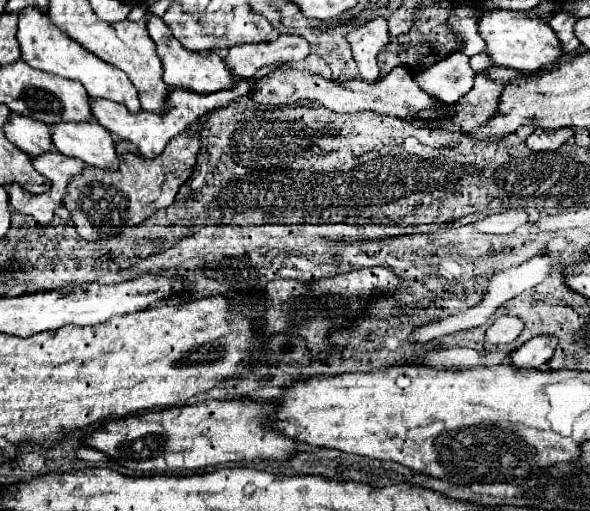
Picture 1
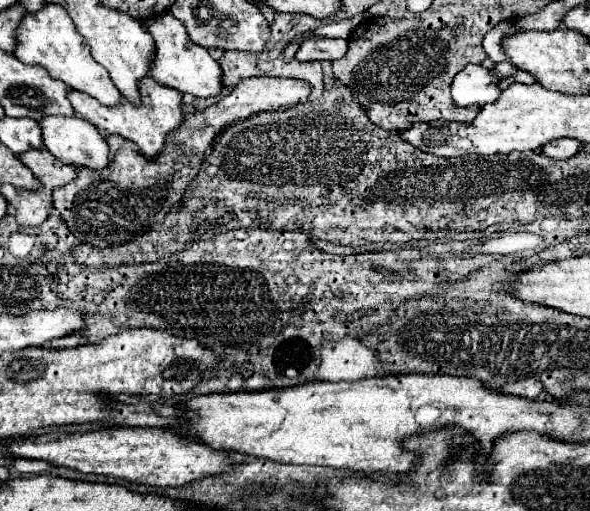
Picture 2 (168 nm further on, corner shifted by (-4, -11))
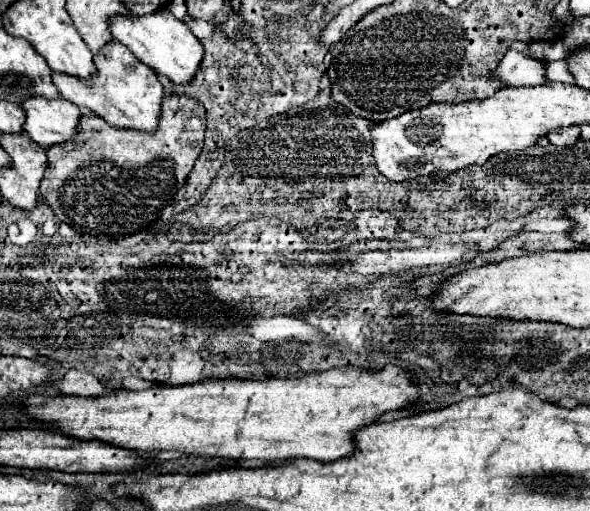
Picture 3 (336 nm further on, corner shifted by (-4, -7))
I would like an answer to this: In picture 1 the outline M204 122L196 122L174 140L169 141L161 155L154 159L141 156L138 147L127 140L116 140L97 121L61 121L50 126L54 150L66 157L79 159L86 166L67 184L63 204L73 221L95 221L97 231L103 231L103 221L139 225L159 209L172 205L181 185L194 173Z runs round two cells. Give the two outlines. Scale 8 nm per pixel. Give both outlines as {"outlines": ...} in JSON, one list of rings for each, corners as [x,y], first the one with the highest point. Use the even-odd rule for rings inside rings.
{"outlines":[[[[61,121],[50,126],[54,150],[66,157],[79,159],[86,165],[117,170],[117,140],[97,121]]],[[[196,122],[174,140],[169,141],[161,155],[154,159],[141,156],[138,147],[127,140],[118,140],[115,152],[119,158],[117,170],[100,169],[86,165],[81,173],[75,175],[67,184],[63,204],[71,213],[73,221],[95,221],[97,231],[103,231],[103,221],[117,221],[125,225],[139,225],[149,219],[159,209],[172,205],[181,185],[194,173],[201,143],[200,135],[204,122]]]]}

